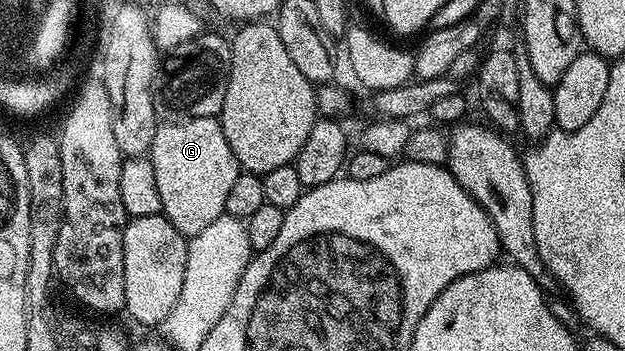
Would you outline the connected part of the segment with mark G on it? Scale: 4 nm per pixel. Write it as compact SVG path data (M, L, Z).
M217 117L173 119L168 123L158 124L155 139L147 156L155 167L155 183L159 187L161 213L185 238L195 236L199 231L203 231L203 227L215 223L215 219L223 216L227 194L231 192L231 186L235 183L239 166Z

